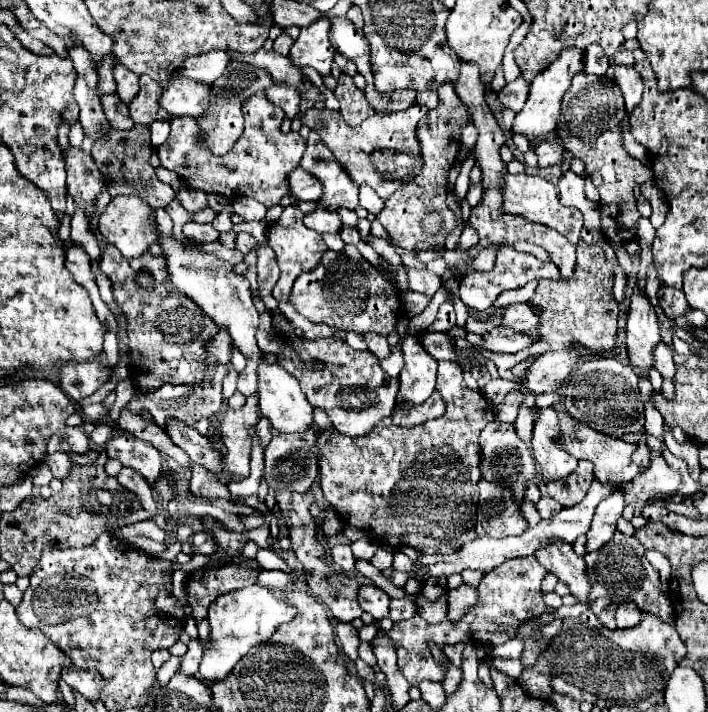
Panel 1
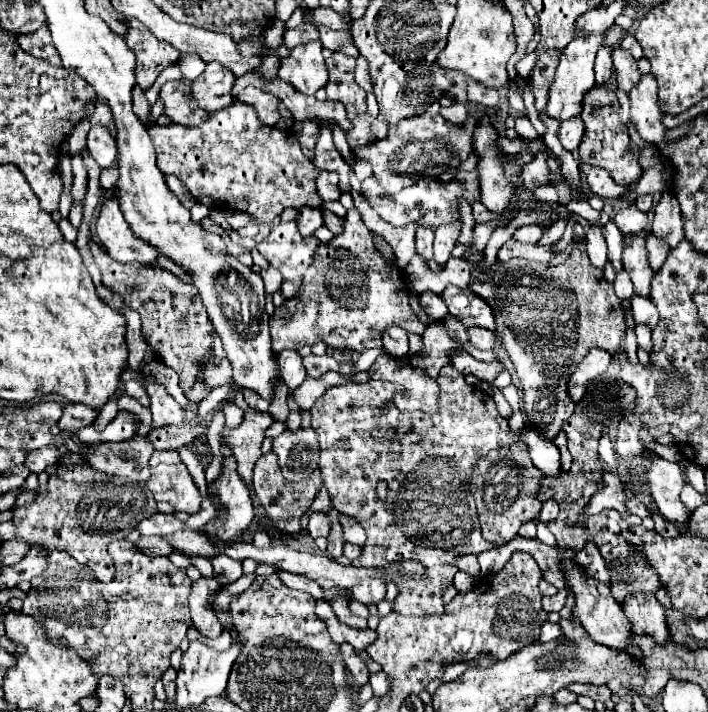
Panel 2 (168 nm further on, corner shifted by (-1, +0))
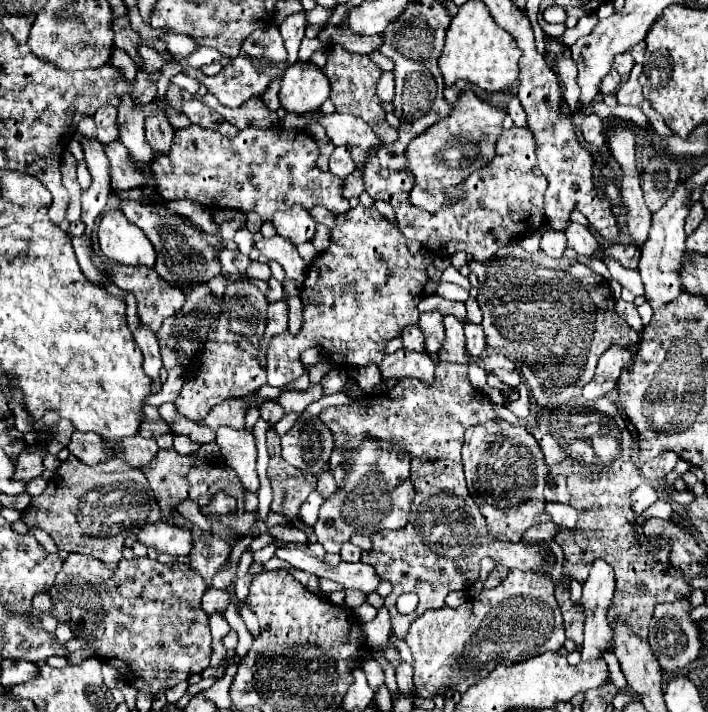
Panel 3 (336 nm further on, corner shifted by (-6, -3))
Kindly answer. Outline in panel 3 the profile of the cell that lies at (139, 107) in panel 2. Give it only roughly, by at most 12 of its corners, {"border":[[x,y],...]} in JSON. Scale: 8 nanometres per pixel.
{"border":[[161,110],[145,116],[155,154],[169,150],[173,128]]}

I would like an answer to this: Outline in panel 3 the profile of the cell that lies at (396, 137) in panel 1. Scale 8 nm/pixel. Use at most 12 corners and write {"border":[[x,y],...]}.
{"border":[[461,92],[407,146],[411,204],[435,212],[495,156],[505,112]]}

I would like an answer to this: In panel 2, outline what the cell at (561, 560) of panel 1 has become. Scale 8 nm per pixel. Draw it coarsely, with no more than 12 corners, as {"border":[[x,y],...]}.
{"border":[[564,561],[572,613],[600,645],[642,659],[610,587]]}

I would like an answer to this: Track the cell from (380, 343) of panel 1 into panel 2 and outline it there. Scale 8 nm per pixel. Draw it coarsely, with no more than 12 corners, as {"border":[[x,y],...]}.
{"border":[[390,325],[382,335],[384,349],[402,357],[408,353],[408,333]]}

